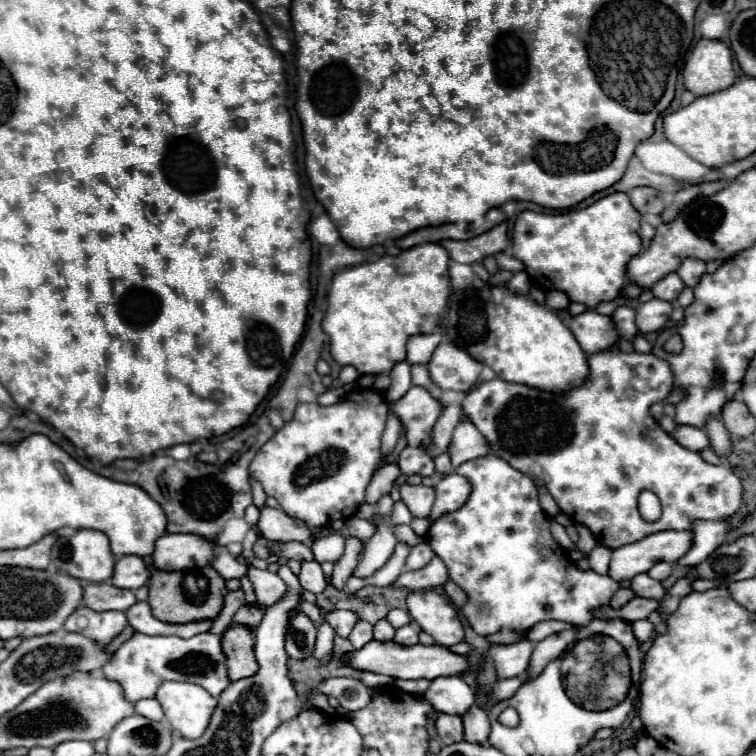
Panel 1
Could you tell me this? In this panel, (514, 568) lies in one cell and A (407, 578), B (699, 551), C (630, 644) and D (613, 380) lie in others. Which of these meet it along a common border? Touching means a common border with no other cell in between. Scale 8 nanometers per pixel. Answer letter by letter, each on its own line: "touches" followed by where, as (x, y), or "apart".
A: touches (445, 565)
B: apart
C: touches (585, 625)
D: touches (515, 468)

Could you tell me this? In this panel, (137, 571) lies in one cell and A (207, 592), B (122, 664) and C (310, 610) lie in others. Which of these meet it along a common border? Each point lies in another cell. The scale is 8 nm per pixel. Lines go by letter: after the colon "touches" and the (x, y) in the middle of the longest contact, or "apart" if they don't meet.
A: touches (149, 576)
B: apart
C: apart

